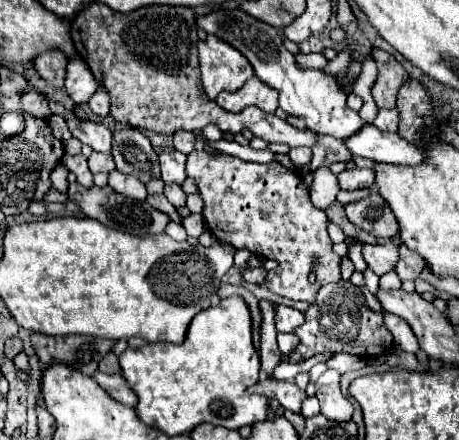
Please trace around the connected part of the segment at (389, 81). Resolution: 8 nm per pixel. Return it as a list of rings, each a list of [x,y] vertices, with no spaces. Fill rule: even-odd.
[[[371,49],[369,57],[373,57],[373,61],[377,63],[377,69],[379,69],[375,85],[371,89],[373,99],[375,99],[377,107],[391,109],[391,107],[395,107],[397,91],[409,79],[409,75],[389,53],[385,53],[381,49]]]

